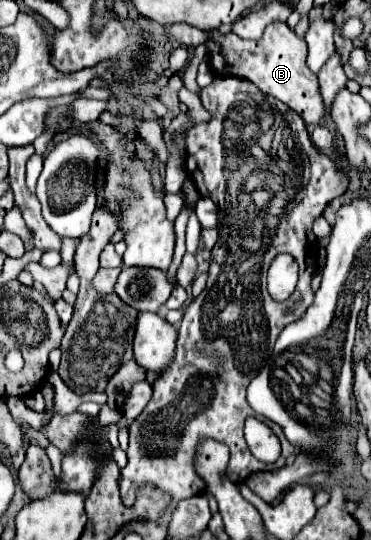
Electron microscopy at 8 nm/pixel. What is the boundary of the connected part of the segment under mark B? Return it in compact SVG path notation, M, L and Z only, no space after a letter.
M270 23L260 43L240 39L238 35L222 35L216 29L210 29L206 39L206 51L214 75L232 75L252 81L264 95L280 99L290 109L294 109L306 123L316 125L326 115L326 107L318 91L318 77L306 67L306 41L298 39L286 23Z

